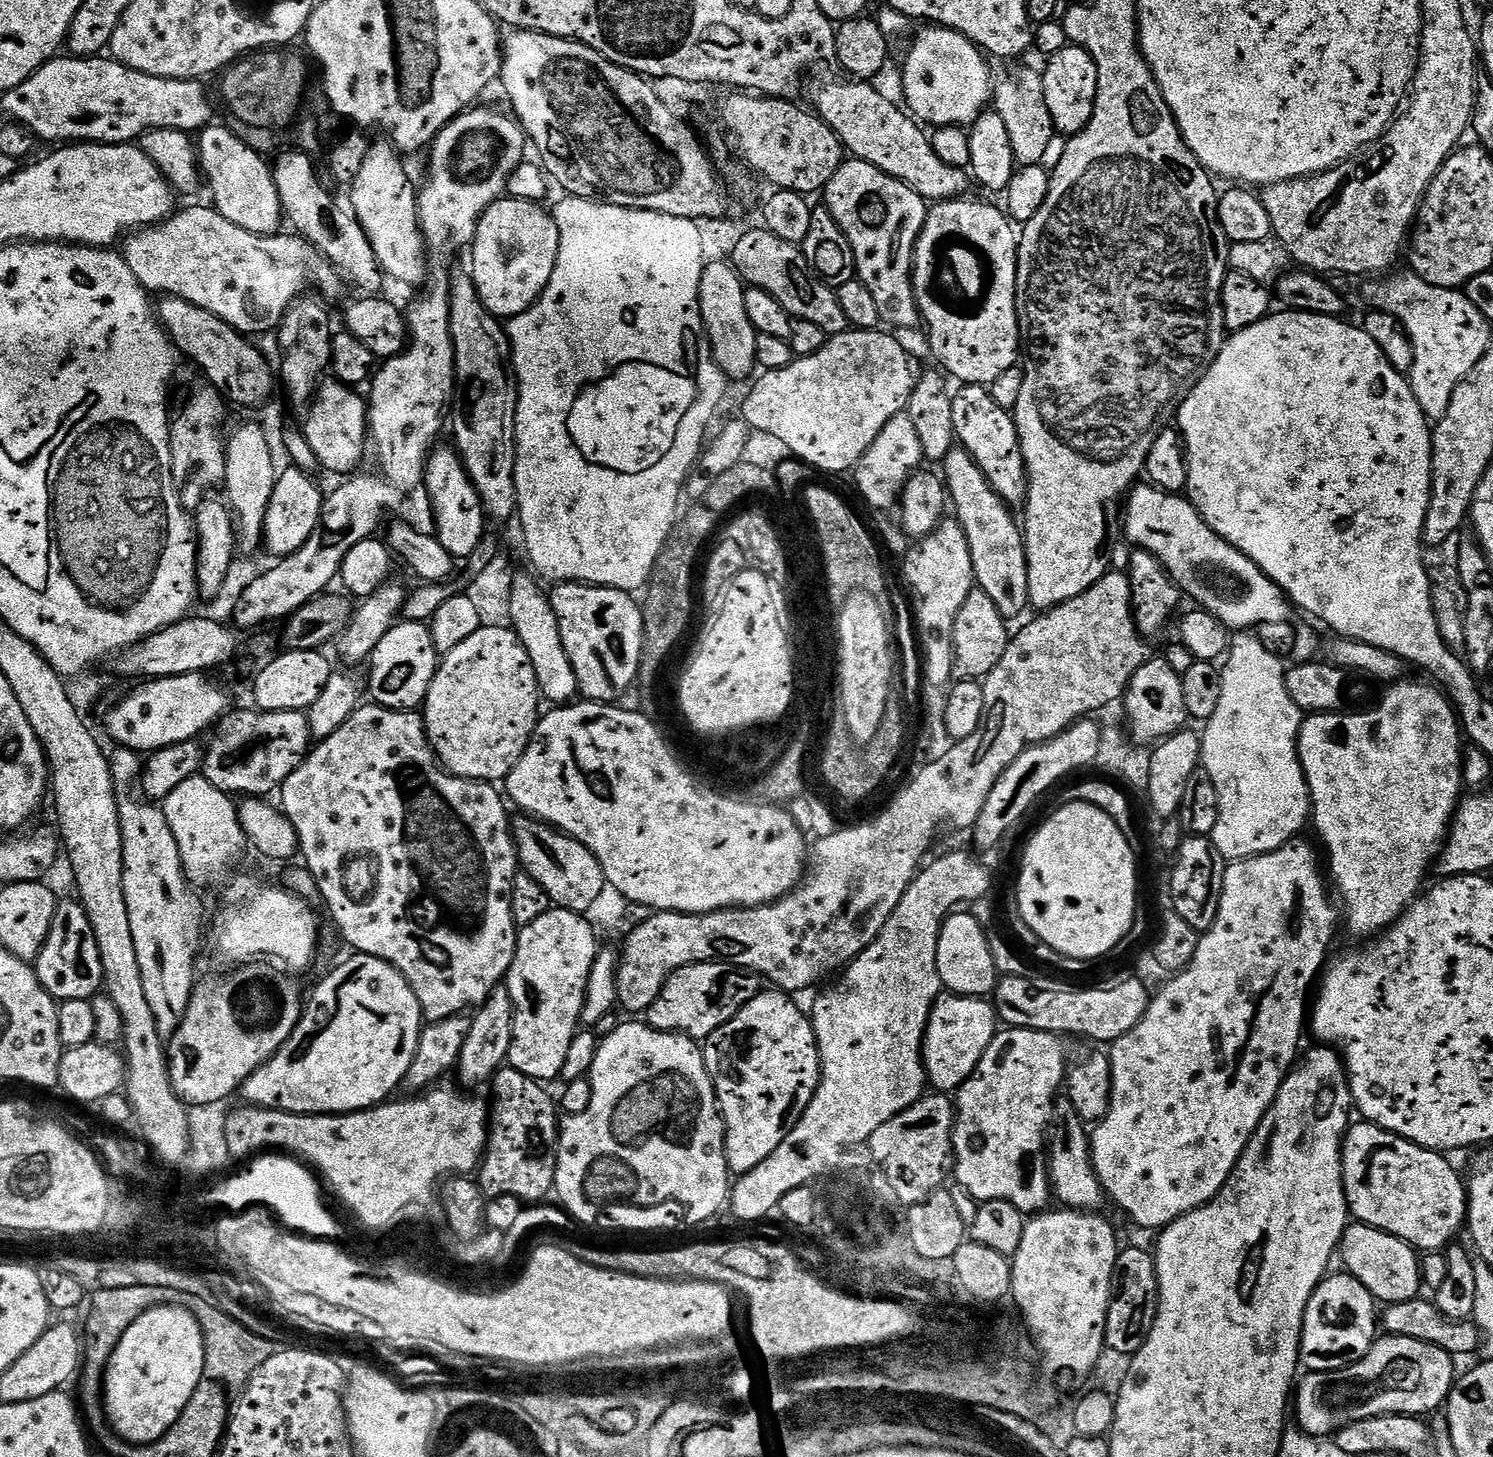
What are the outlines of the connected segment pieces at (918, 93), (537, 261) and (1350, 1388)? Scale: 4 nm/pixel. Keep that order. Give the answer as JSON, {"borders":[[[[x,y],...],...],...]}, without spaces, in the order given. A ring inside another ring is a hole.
{"borders":[[[[924,26],[912,40],[912,49],[904,60],[904,100],[907,111],[917,121],[932,124],[933,129],[970,126],[993,103],[994,75],[988,69],[985,53],[961,32],[939,26]]],[[[500,197],[479,220],[472,243],[470,275],[483,305],[501,320],[527,312],[548,288],[557,264],[560,227],[555,217],[535,201]]],[[[1381,1335],[1366,1354],[1366,1358],[1362,1358],[1356,1364],[1333,1372],[1308,1372],[1305,1380],[1303,1377],[1299,1381],[1294,1392],[1295,1423],[1303,1432],[1308,1432],[1312,1436],[1328,1438],[1341,1432],[1343,1428],[1362,1422],[1364,1419],[1394,1414],[1427,1417],[1427,1412],[1445,1407],[1448,1395],[1452,1393],[1454,1381],[1458,1376],[1456,1364],[1457,1361],[1449,1352],[1430,1342],[1418,1342],[1414,1338],[1402,1338],[1401,1336]]]]}

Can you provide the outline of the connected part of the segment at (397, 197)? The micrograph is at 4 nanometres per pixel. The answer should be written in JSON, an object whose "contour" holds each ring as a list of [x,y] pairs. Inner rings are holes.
{"contour":[[[373,143],[369,147],[362,170],[350,185],[350,208],[364,228],[366,238],[374,248],[374,254],[377,255],[383,271],[404,284],[423,285],[429,279],[430,256],[420,229],[418,188],[417,185],[412,185],[412,180],[400,161],[401,153],[391,143],[383,143]]]}

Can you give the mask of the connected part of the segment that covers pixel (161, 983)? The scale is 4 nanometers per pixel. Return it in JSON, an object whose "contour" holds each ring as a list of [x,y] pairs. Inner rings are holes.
{"contour":[[[117,747],[116,753],[111,753],[110,763],[112,766],[112,781],[115,782],[118,789],[118,799],[120,801],[120,825],[122,826],[122,854],[124,855],[124,893],[126,894],[126,910],[130,914],[130,935],[134,937],[134,950],[138,950],[138,970],[142,970],[142,987],[146,993],[146,1002],[150,1002],[150,1010],[154,1014],[154,1022],[161,1040],[167,1042],[171,1040],[173,1034],[178,1030],[186,1010],[190,1006],[192,989],[198,983],[196,977],[196,951],[200,948],[200,931],[205,931],[206,920],[204,924],[204,904],[195,896],[194,888],[189,884],[184,876],[182,858],[179,857],[178,844],[175,841],[174,833],[170,830],[170,825],[166,820],[166,814],[163,807],[149,802],[143,791],[138,790],[138,785],[142,780],[142,756],[139,752],[134,752],[130,748]]]}

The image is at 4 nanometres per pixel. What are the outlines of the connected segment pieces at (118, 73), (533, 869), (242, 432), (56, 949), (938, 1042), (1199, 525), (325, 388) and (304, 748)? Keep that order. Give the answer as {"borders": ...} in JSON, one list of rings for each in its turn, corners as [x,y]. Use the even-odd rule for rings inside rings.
{"borders":[[[[64,54],[59,58],[47,60],[33,76],[22,82],[22,86],[3,93],[2,99],[7,119],[25,124],[41,141],[131,144],[139,141],[140,137],[148,132],[162,128],[196,134],[209,127],[213,123],[212,104],[208,101],[208,92],[202,85],[200,80],[167,80],[142,74],[111,58],[81,58]]],[[[527,814],[511,821],[512,838],[516,841],[518,864],[530,874],[542,890],[548,892],[553,905],[571,912],[587,913],[605,886],[604,871],[594,854],[573,836],[567,836],[550,824],[544,824]]],[[[259,423],[242,425],[233,437],[232,435],[229,437],[225,452],[227,454],[227,478],[224,490],[228,492],[226,498],[235,517],[239,520],[241,551],[252,552],[258,546],[261,547],[265,514],[278,479],[274,472],[263,427]]],[[[61,899],[57,903],[50,934],[34,961],[34,967],[44,989],[58,1002],[91,1001],[101,991],[104,983],[102,954],[94,938],[94,926],[90,924],[90,918],[79,899]]],[[[942,994],[928,1019],[928,1029],[924,1031],[924,1071],[929,1085],[937,1093],[955,1093],[970,1074],[982,1062],[982,1054],[998,1031],[998,1013],[993,1001],[978,996],[954,996]]],[[[1140,482],[1133,487],[1126,500],[1128,517],[1124,528],[1137,549],[1144,549],[1155,556],[1163,565],[1174,583],[1185,597],[1197,600],[1205,612],[1214,614],[1230,630],[1256,630],[1259,624],[1284,624],[1288,620],[1290,601],[1286,593],[1266,575],[1246,554],[1242,554],[1230,542],[1210,530],[1210,526],[1198,514],[1191,500],[1174,492],[1164,492],[1148,482]]],[[[328,378],[321,383],[319,391],[315,395],[310,407],[307,409],[306,416],[308,421],[303,421],[302,429],[306,442],[310,444],[310,449],[317,455],[317,462],[321,469],[328,472],[337,472],[340,478],[347,478],[361,467],[364,460],[364,452],[369,451],[370,437],[368,434],[368,404],[359,396],[359,391],[353,390],[347,384],[341,384],[335,378]]],[[[235,710],[229,711],[227,715],[223,717],[215,725],[214,733],[216,737],[213,738],[209,744],[206,744],[206,751],[204,754],[204,767],[202,769],[202,775],[213,783],[214,786],[220,791],[224,791],[232,798],[268,798],[272,795],[279,793],[280,787],[286,782],[286,778],[290,778],[290,774],[294,774],[294,770],[298,770],[298,766],[302,766],[302,762],[306,759],[309,752],[314,747],[314,739],[311,734],[310,722],[308,721],[307,711],[295,712],[294,710],[282,710],[281,712],[261,712],[259,710],[251,710],[252,712],[235,712]]]]}

